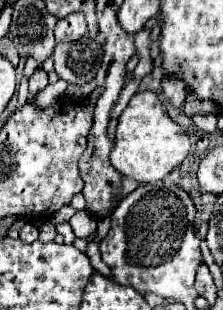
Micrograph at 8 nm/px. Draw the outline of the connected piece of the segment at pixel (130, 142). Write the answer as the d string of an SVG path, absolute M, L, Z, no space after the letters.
M143 90L131 98L129 106L119 116L115 144L109 154L109 160L111 166L123 176L149 184L155 180L163 180L173 168L177 168L187 158L189 148L189 136L175 120L169 118L159 96L151 90Z

